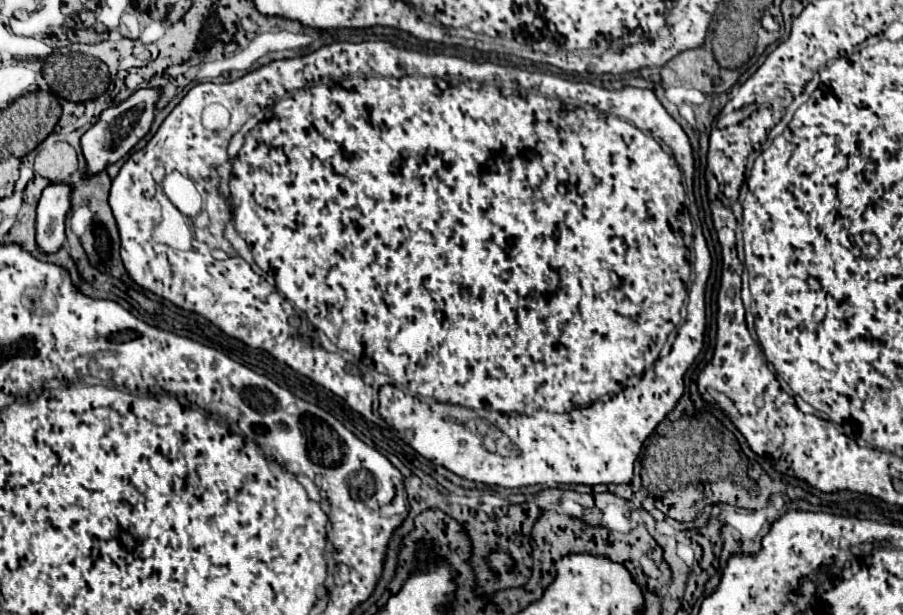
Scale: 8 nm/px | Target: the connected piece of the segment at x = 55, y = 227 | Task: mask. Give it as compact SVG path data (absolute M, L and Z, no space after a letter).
M49 185L37 207L37 245L43 253L57 251L65 241L65 219L71 211L71 185Z

